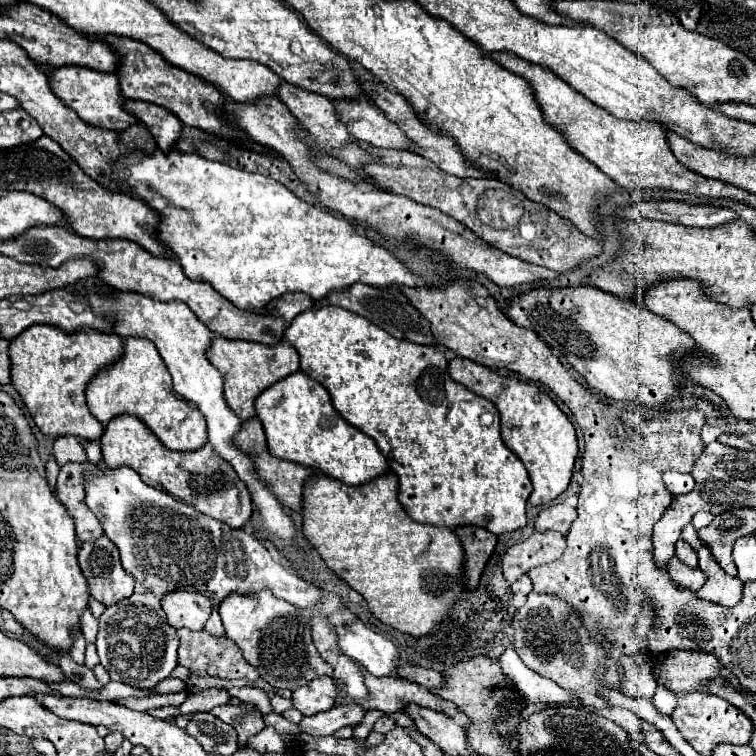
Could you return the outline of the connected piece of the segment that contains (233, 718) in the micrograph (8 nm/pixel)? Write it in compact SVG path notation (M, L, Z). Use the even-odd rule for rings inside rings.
M225 704L225 706L217 706L211 710L211 714L215 712L215 716L219 716L223 722L229 722L237 734L239 734L239 746L243 748L247 738L257 734L265 722L263 722L263 716L261 712L253 706L245 706L245 704Z

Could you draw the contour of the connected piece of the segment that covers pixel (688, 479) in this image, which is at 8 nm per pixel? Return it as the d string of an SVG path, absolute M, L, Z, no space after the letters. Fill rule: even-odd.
M665 472L663 474L663 484L665 488L673 494L673 496L679 496L679 494L687 494L693 490L693 476L691 474L679 474L679 472Z

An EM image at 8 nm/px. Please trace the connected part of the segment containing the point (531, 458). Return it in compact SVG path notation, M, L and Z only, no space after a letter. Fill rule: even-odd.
M453 358L449 362L449 374L455 382L463 384L471 392L491 400L497 406L501 414L501 438L507 448L523 460L533 484L529 504L547 504L563 494L571 482L579 448L573 424L549 398L549 394L531 382L523 382L511 376L499 376L487 366L481 366L467 358Z

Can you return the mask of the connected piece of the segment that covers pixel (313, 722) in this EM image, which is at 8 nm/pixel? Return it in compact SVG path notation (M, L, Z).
M333 706L327 712L319 712L315 716L303 716L299 723L301 732L312 736L327 736L343 726L357 726L363 720L365 710L359 706Z

